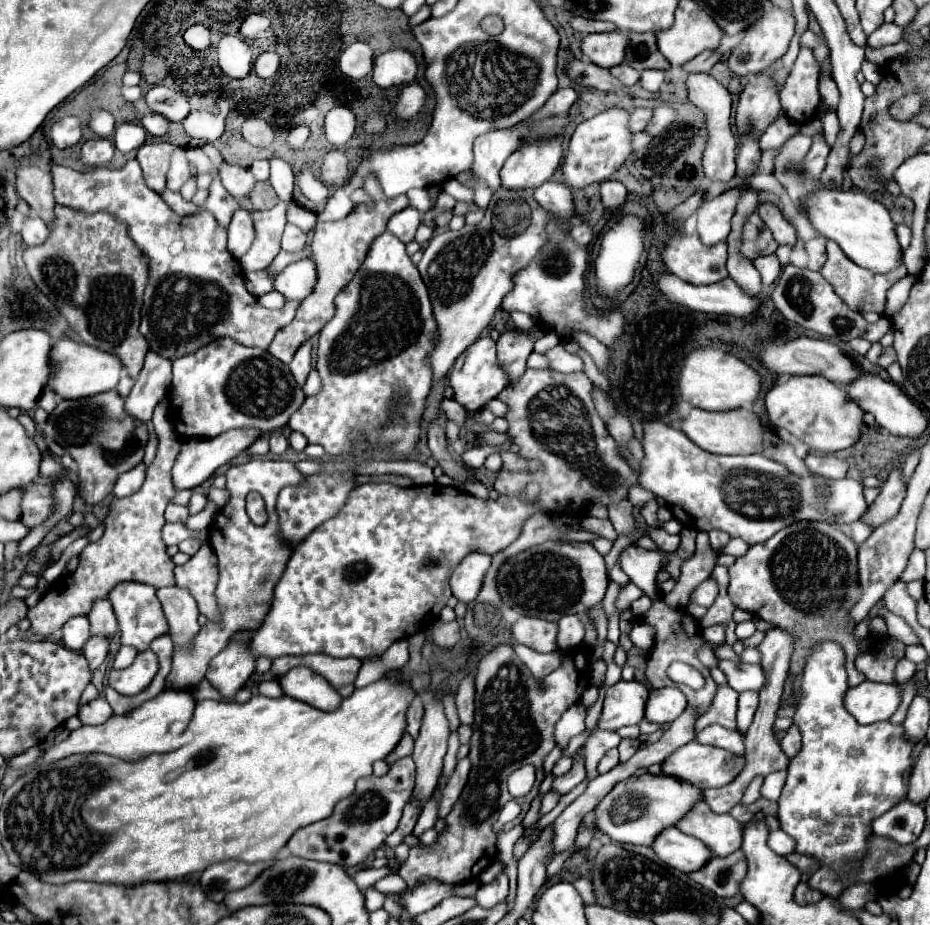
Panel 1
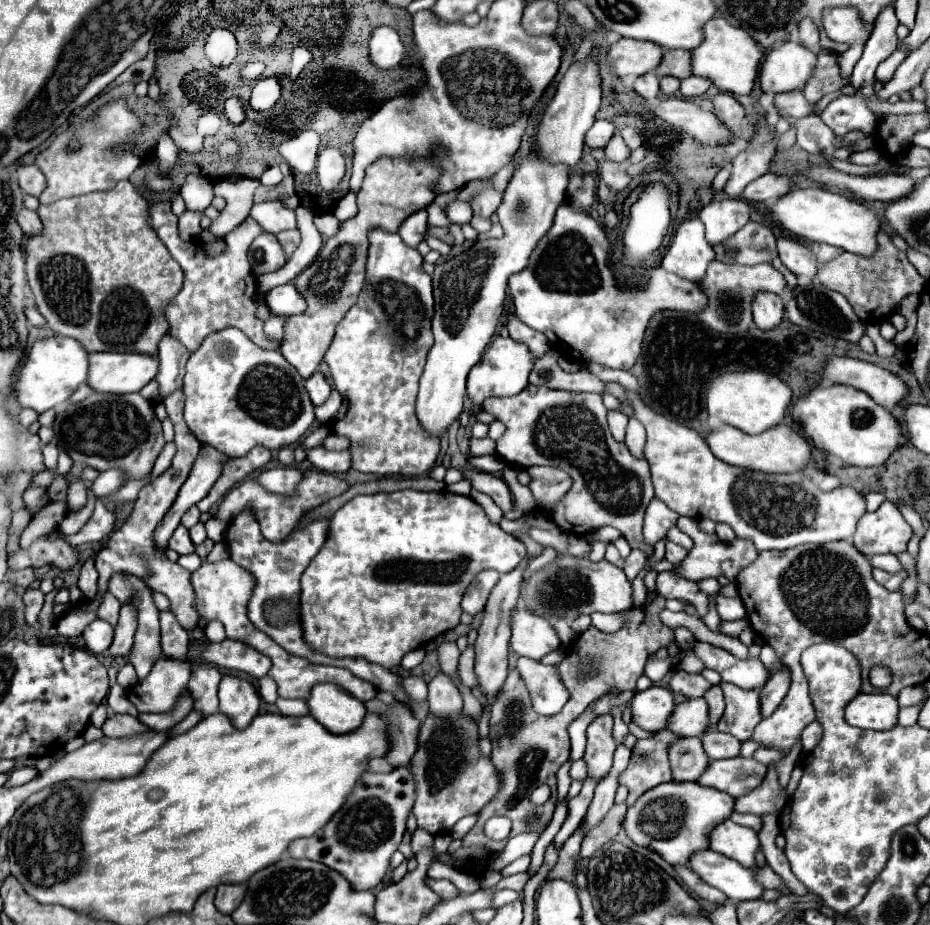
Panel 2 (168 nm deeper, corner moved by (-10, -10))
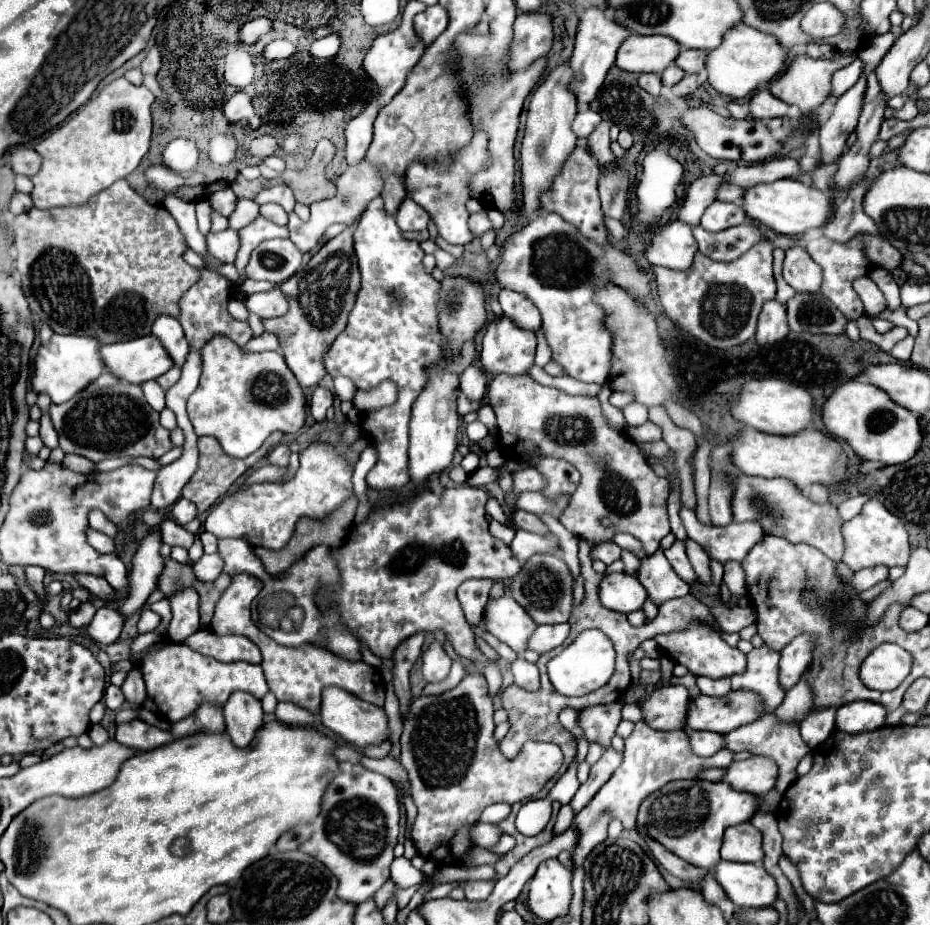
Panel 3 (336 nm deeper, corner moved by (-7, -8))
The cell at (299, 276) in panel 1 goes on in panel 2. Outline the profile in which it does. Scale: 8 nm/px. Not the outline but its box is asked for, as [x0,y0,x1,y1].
[266,282,306,316]

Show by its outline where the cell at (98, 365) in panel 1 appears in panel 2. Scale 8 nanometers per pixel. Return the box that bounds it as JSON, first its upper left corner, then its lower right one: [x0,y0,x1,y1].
[88,352,158,392]

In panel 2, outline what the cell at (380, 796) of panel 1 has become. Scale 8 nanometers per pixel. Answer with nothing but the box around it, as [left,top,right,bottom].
[288,766,414,890]

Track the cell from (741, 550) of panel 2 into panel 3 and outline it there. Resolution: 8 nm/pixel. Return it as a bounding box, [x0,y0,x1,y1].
[679,508,765,564]

